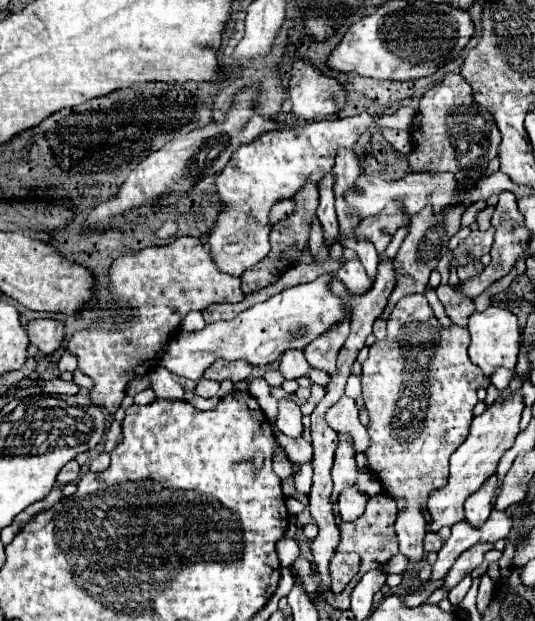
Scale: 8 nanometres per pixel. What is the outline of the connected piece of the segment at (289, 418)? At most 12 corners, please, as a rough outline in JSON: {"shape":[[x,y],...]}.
{"shape":[[291,398],[279,400],[277,430],[301,436],[301,410]]}

